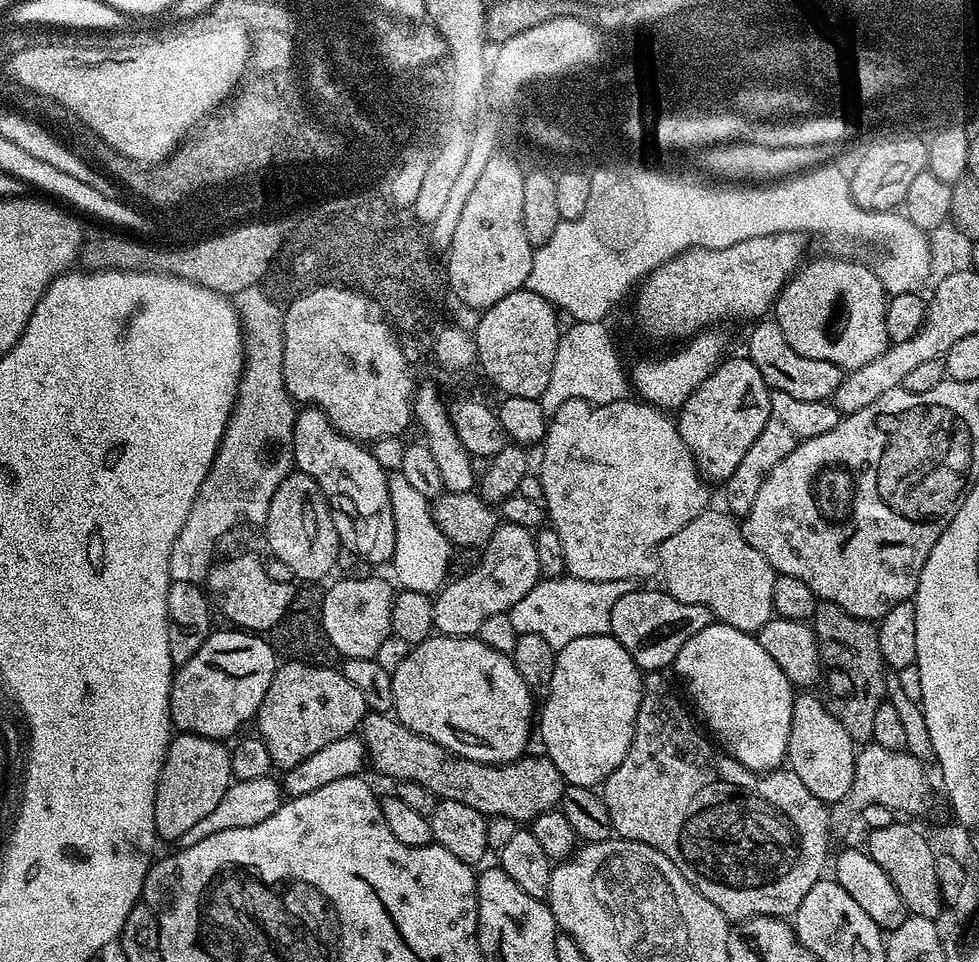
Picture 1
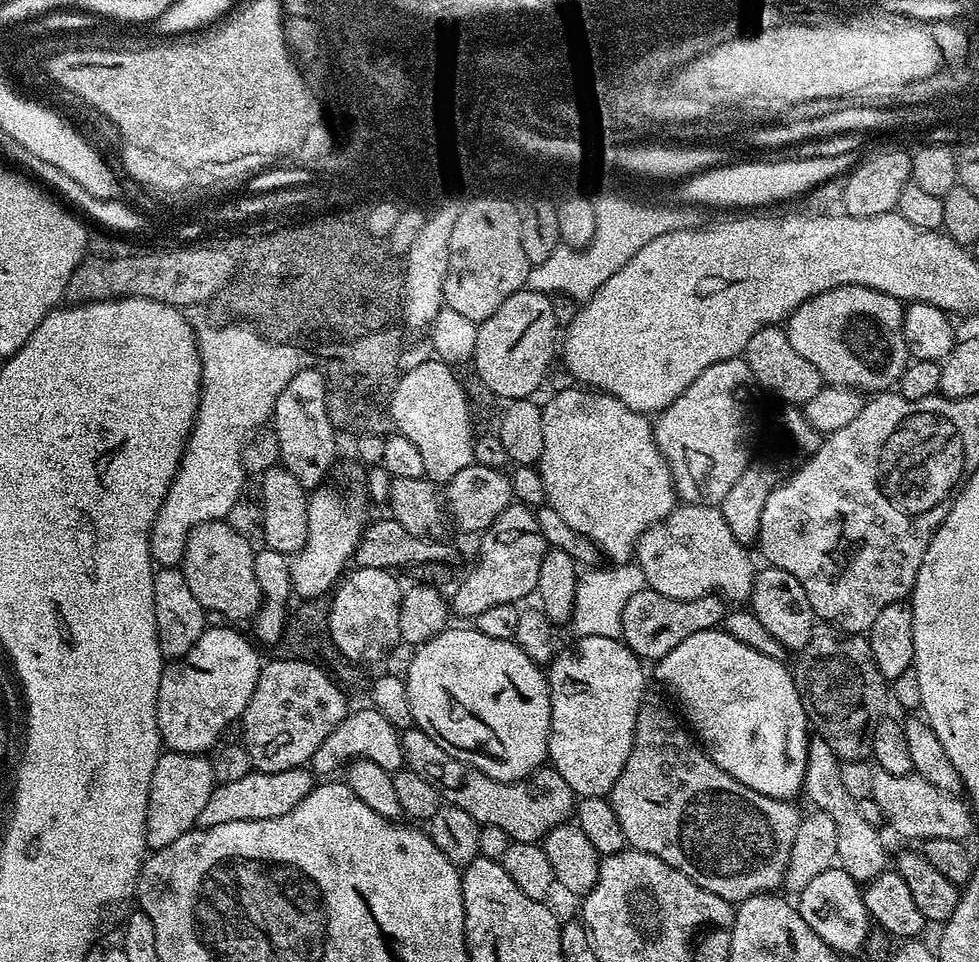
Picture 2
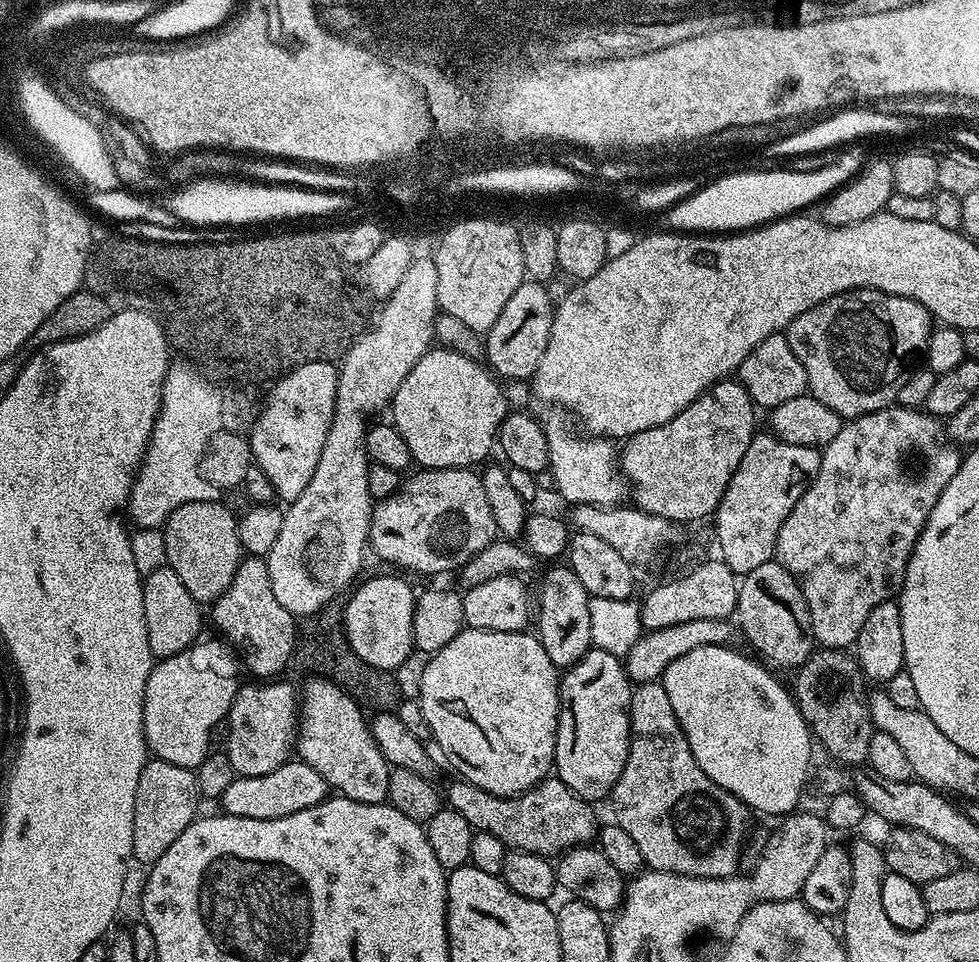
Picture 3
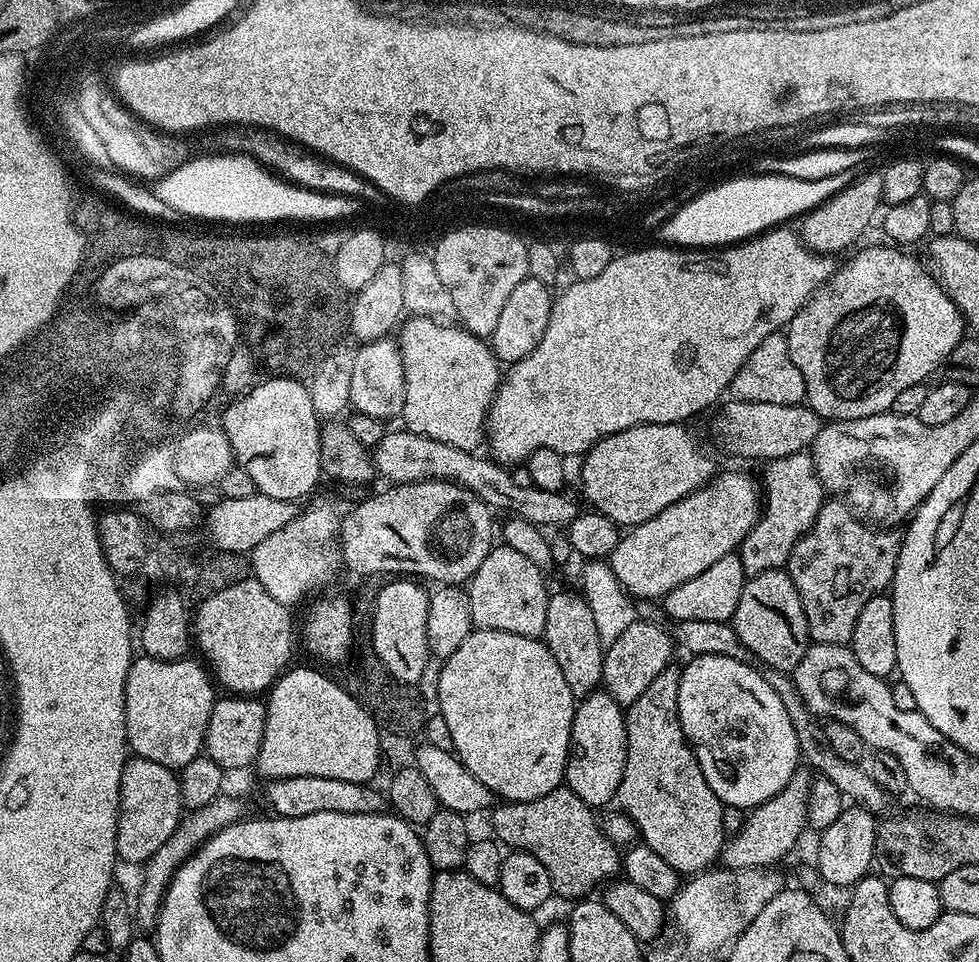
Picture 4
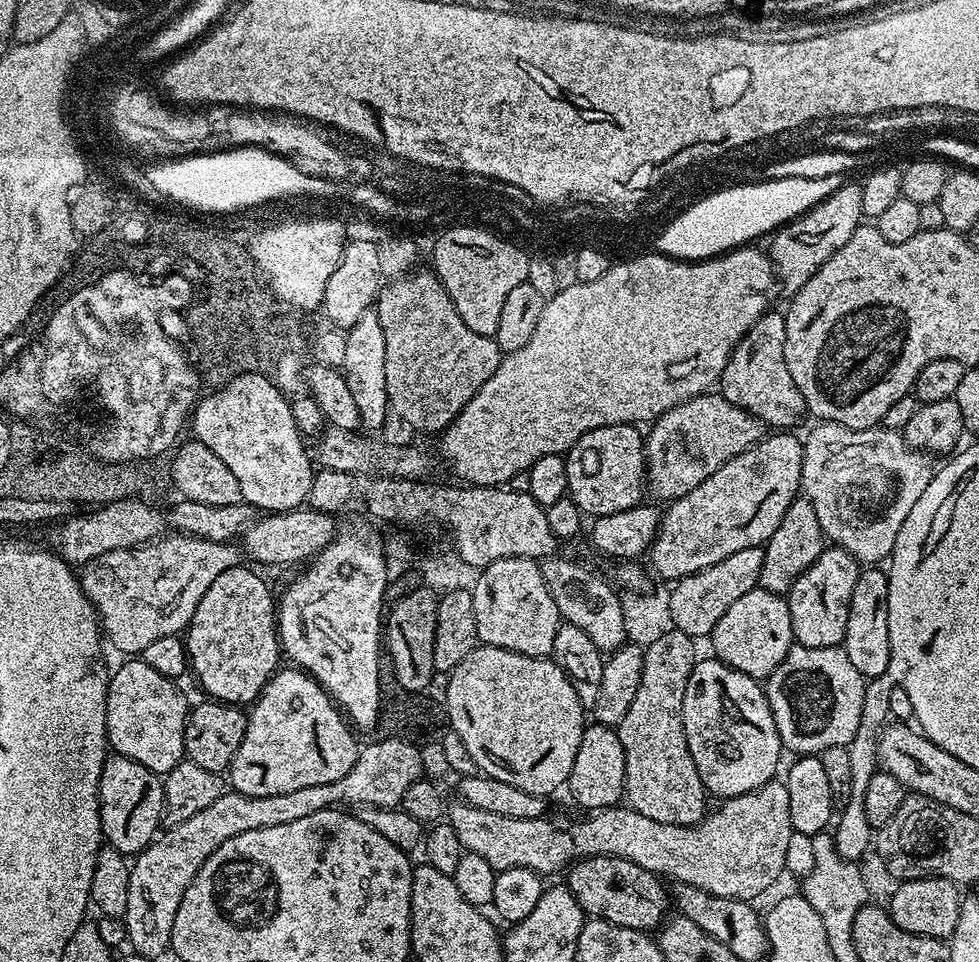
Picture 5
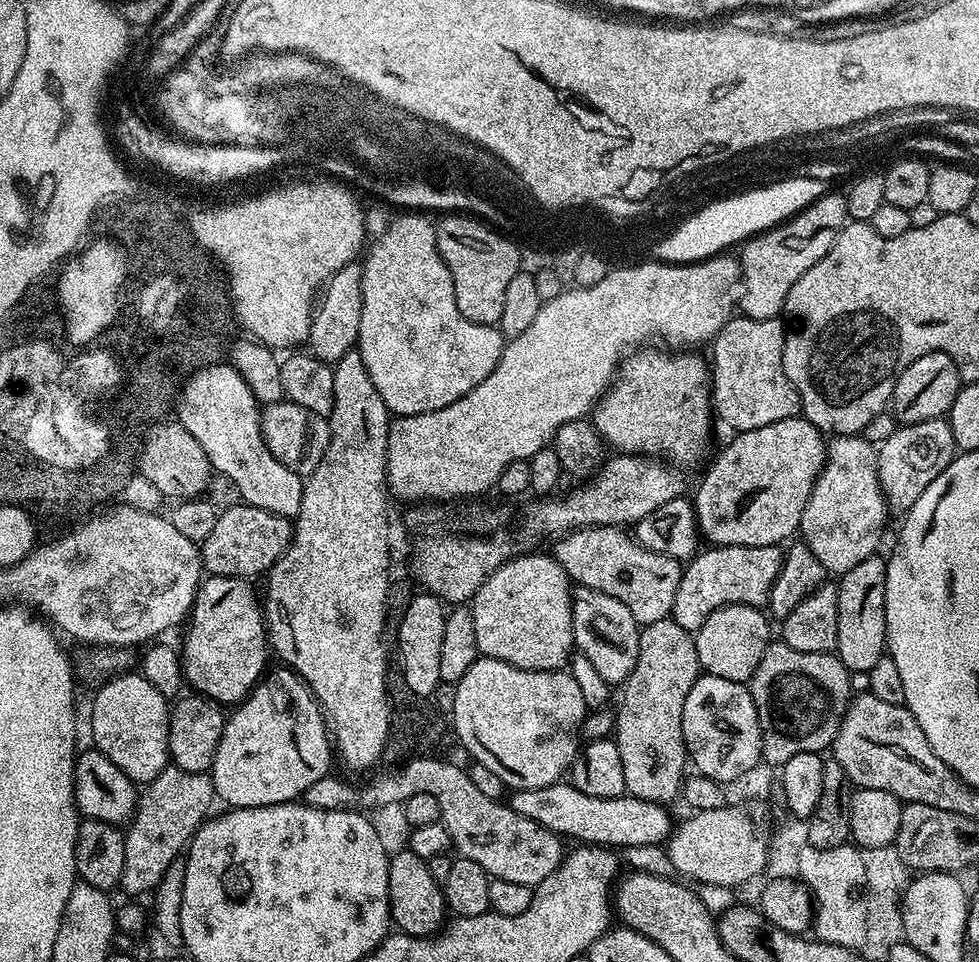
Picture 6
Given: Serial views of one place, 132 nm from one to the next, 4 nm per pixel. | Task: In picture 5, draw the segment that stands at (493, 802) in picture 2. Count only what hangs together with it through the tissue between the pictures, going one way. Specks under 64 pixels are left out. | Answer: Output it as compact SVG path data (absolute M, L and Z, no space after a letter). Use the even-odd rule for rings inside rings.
M591 856L576 861L567 869L567 876L566 886L585 917L605 920L619 928L648 932L659 929L669 915L670 892L665 881L650 870L642 870L642 866L634 866L634 862L626 858Z

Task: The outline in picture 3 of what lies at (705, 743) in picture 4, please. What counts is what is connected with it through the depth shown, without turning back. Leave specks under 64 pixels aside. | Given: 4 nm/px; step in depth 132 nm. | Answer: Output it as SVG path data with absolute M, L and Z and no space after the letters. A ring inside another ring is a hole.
M704 644L698 650L690 650L690 654L682 654L682 658L674 658L674 662L670 662L670 666L666 666L662 683L666 690L666 695L670 698L670 706L674 706L674 714L678 718L678 722L682 726L682 730L686 734L686 742L690 742L690 754L694 754L694 762L698 762L698 766L702 766L702 770L709 776L714 783L722 790L726 790L730 794L738 797L744 805L753 813L765 812L768 816L787 817L789 814L797 811L800 795L804 792L804 783L808 780L808 772L812 768L811 750L814 745L813 733L808 730L808 723L802 718L800 706L796 703L793 693L788 692L763 668L763 663L755 664L748 656L743 656L740 652L735 652L735 647L729 646L719 648L718 646L710 646Z

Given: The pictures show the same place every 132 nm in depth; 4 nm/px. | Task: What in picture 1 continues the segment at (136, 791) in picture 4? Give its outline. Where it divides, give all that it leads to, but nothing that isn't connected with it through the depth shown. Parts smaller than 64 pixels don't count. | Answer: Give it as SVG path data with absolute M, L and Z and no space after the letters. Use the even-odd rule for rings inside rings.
M193 732L173 735L168 744L168 753L158 778L158 790L154 798L154 826L161 841L178 842L186 830L192 829L226 794L232 783L230 770L231 751L221 741L205 736L195 736Z

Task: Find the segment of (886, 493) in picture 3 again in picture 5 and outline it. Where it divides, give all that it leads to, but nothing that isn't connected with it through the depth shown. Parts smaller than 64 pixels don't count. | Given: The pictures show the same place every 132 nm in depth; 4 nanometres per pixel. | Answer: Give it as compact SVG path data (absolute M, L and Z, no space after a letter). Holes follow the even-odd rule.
M825 547L824 553L796 579L786 594L795 643L807 648L839 648L843 645L850 598L861 571L861 565L845 548Z

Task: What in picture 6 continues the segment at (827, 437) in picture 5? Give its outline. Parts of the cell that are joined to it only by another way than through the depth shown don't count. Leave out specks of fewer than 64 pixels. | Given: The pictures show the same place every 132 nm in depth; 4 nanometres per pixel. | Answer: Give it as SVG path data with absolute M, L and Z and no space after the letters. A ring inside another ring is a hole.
M860 434L827 441L827 460L812 486L798 531L802 543L822 562L825 573L842 574L850 566L877 555L884 523L890 517L876 469L877 455L874 445Z

